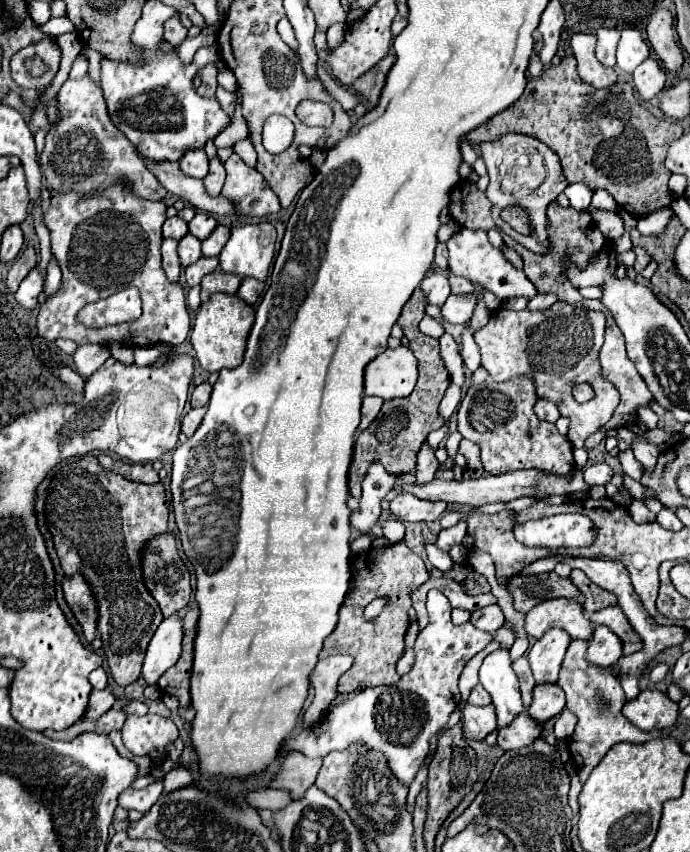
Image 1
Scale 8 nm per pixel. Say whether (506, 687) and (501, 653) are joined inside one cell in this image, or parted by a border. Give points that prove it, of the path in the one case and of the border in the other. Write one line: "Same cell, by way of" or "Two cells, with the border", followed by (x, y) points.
Same cell, by way of (503, 670)

